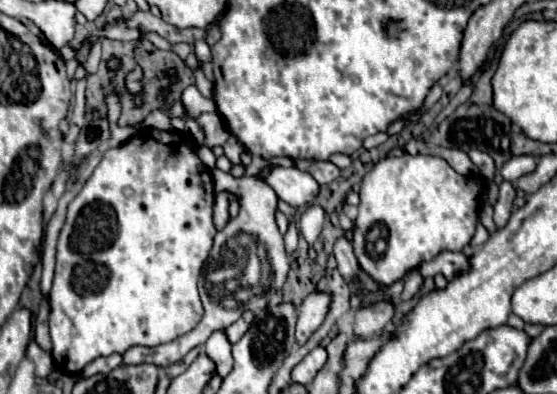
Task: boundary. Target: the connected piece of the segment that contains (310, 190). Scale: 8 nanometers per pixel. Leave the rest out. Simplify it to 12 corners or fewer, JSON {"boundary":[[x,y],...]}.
{"boundary":[[295,166],[271,168],[265,182],[295,208],[313,202],[319,184]]}

